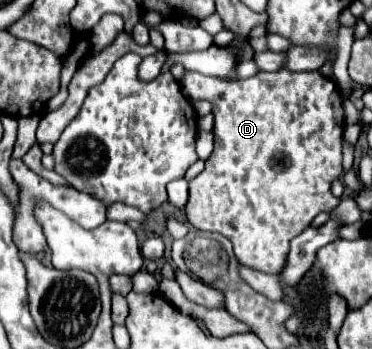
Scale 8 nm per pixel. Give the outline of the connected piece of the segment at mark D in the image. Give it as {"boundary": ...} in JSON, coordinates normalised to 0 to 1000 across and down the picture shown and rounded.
{"boundary":[[[513,201],[487,223],[492,269],[513,287],[562,287],[573,304],[578,436],[551,464],[551,487],[508,521],[508,579],[497,625],[530,653],[589,665],[626,693],[632,734],[664,768],[755,785],[777,728],[777,693],[804,676],[858,607],[890,607],[911,567],[890,556],[890,527],[917,504],[922,453],[922,281],[906,241],[863,206],[696,206],[664,229],[589,229]]]}

